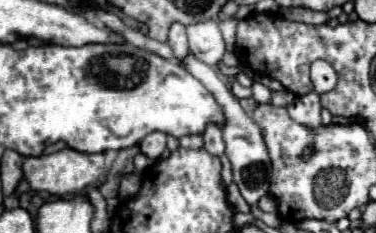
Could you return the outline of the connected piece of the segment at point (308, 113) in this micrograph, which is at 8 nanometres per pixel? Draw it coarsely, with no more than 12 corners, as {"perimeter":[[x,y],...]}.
{"perimeter":[[319,94],[297,96],[287,108],[291,120],[317,130],[321,124]]}

